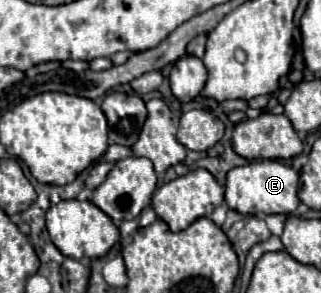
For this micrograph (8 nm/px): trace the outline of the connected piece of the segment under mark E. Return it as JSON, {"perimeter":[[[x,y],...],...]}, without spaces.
{"perimeter":[[[272,159],[254,161],[234,167],[226,177],[226,205],[246,217],[266,217],[272,213],[290,215],[296,211],[298,199],[298,171]]]}

